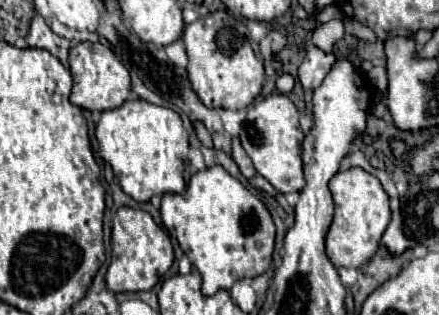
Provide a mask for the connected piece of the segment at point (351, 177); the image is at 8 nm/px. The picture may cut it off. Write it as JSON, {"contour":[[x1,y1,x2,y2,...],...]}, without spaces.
{"contour":[[362,168,336,172,336,176,330,180,330,192,334,198,336,212,330,232,326,236,326,254,336,268,360,268,380,248,380,238,390,222,388,194,384,192,376,176,364,172]]}

